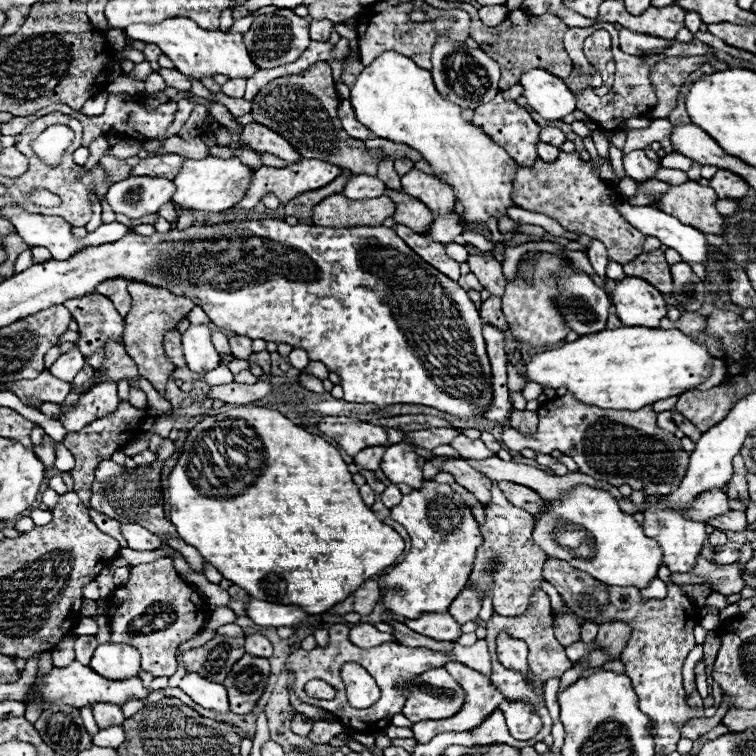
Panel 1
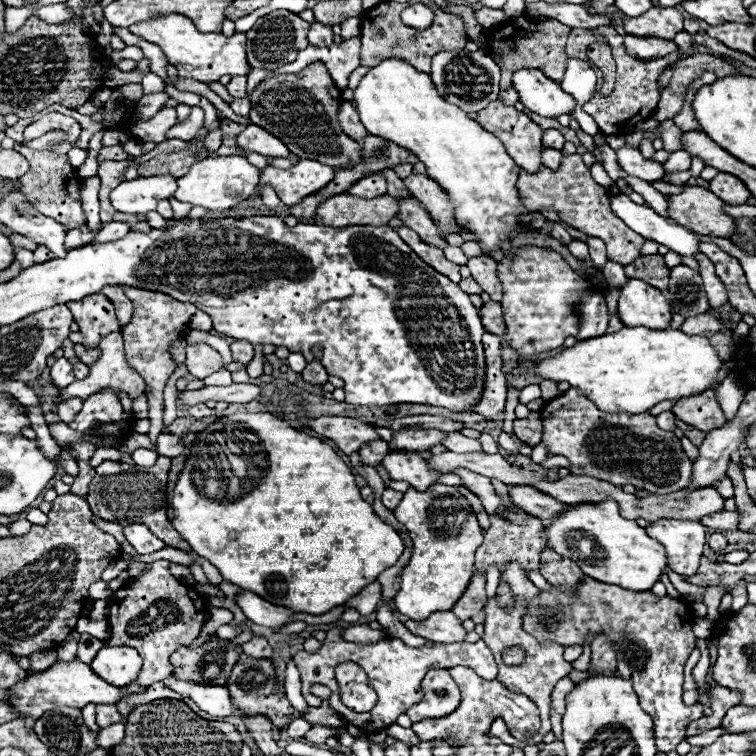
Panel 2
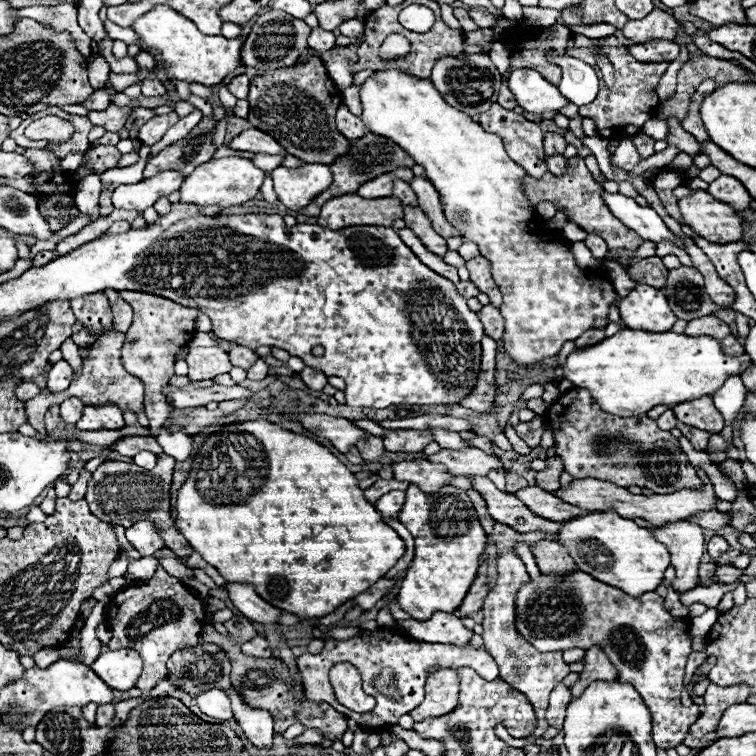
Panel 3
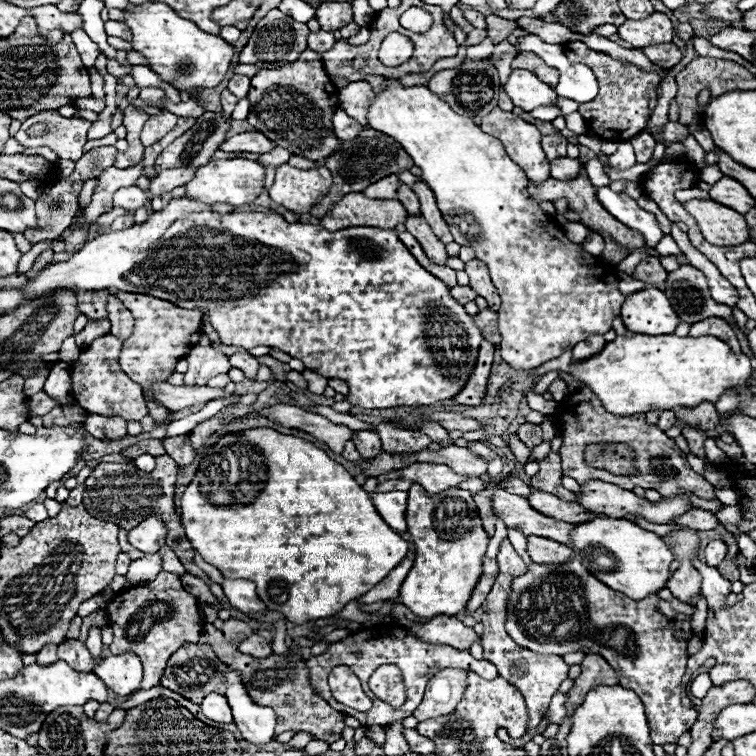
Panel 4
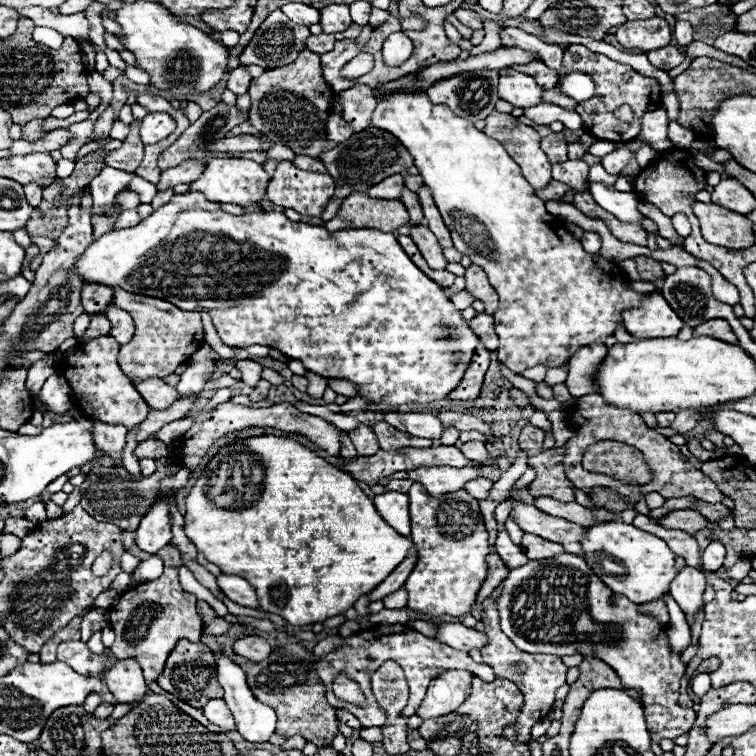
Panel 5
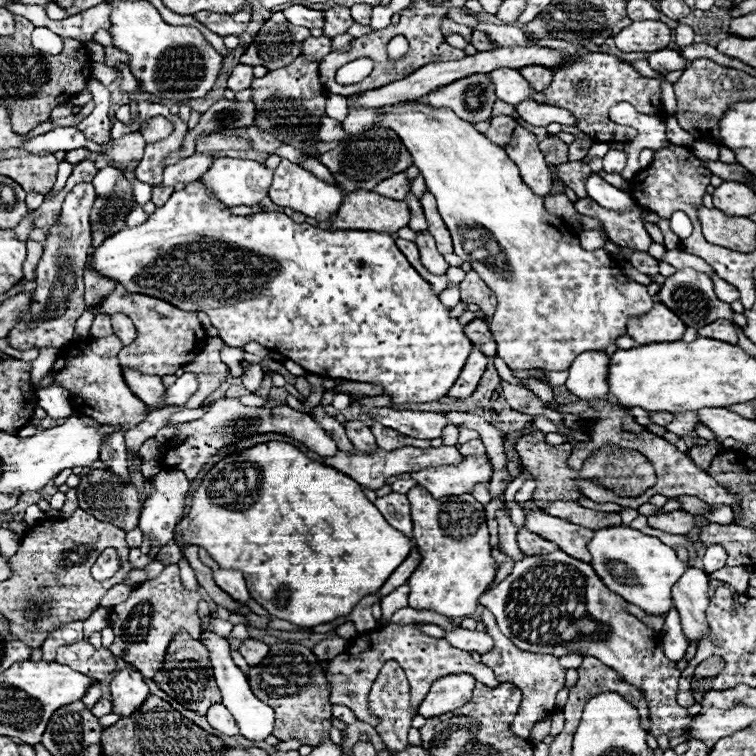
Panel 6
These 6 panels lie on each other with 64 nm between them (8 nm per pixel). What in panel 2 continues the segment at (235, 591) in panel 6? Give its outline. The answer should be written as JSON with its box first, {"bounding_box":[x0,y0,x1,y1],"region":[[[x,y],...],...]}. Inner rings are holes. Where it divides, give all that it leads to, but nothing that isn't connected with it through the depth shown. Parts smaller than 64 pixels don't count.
{"bounding_box":[236,590,292,628],"region":[[[240,590],[236,594],[236,602],[248,620],[252,620],[254,624],[260,624],[260,626],[268,626],[268,628],[284,626],[292,614],[292,610],[288,610],[284,606],[274,606],[250,590]]]}

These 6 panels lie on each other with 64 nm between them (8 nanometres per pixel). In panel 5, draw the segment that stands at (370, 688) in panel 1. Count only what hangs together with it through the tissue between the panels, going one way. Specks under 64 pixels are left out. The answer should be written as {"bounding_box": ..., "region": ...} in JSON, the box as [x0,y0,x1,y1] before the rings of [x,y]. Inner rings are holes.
{"bounding_box":[332,676,364,704],"region":[[[344,676],[334,680],[332,690],[340,700],[346,700],[346,702],[352,702],[352,704],[364,704],[364,694],[360,692],[360,688],[356,688],[356,682],[352,682]]]}

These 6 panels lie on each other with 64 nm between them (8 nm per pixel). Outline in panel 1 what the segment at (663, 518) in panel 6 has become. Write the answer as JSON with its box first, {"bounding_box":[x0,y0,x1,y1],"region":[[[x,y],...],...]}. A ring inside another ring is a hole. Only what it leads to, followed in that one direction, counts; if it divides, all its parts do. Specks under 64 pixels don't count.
{"bounding_box":[708,510,746,532],"region":[[[732,510],[732,512],[724,514],[724,516],[710,518],[708,524],[710,524],[712,528],[718,528],[718,530],[734,530],[734,532],[736,532],[736,530],[744,530],[744,526],[746,526],[746,514]]]}

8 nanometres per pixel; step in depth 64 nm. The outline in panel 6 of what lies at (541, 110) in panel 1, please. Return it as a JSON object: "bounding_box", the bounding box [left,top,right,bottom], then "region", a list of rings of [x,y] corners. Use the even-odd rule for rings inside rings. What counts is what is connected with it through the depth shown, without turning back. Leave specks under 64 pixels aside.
{"bounding_box":[488,68,534,104],"region":[[[500,68],[500,70],[492,70],[488,74],[490,82],[494,84],[494,90],[496,90],[496,96],[508,104],[520,104],[522,100],[528,100],[532,98],[534,90],[532,86],[528,84],[528,80],[524,80],[520,76],[518,70],[508,70],[508,68]]]}

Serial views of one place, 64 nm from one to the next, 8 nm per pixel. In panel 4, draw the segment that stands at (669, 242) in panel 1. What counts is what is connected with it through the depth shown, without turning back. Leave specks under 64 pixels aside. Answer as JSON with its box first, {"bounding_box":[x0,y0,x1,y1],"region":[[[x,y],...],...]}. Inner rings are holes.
{"bounding_box":[596,186,664,248],"region":[[[608,186],[596,188],[596,196],[598,196],[600,204],[602,204],[616,220],[626,224],[626,226],[632,226],[632,228],[640,230],[640,232],[644,234],[644,238],[646,238],[646,246],[656,248],[656,244],[660,242],[660,238],[662,238],[664,234],[660,232],[656,218],[654,218],[650,212],[638,208],[638,204],[636,204],[634,198],[630,198],[630,196],[624,194],[624,192],[612,192]]]}

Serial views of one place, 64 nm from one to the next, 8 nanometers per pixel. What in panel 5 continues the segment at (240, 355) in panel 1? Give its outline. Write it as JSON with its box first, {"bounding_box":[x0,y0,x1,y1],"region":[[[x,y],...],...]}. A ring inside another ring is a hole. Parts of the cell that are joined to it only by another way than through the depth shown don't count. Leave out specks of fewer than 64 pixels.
{"bounding_box":[236,360,262,386],"region":[[[238,360],[236,368],[242,370],[242,382],[248,386],[256,386],[260,382],[260,374],[262,374],[262,366],[258,362],[252,360]]]}

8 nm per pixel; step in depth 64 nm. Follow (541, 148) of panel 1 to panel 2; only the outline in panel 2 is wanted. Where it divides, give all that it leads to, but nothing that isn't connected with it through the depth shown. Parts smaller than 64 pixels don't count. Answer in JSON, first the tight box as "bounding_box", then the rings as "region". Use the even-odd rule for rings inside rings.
{"bounding_box":[542,148,562,170],"region":[[[544,148],[542,150],[542,164],[550,170],[558,170],[560,168],[560,162],[562,162],[562,152],[560,150],[550,150],[550,148]]]}

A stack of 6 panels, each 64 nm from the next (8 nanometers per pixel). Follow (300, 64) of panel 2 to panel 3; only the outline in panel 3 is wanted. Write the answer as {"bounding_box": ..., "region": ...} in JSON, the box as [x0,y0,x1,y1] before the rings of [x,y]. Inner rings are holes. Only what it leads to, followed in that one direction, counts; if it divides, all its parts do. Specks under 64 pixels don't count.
{"bounding_box":[320,44,358,90],"region":[[[350,44],[350,46],[334,48],[334,50],[328,50],[328,52],[320,54],[320,58],[324,58],[326,70],[330,72],[330,78],[336,82],[336,86],[340,90],[344,90],[344,86],[350,86],[352,84],[350,66],[358,62],[356,46],[358,44]]]}

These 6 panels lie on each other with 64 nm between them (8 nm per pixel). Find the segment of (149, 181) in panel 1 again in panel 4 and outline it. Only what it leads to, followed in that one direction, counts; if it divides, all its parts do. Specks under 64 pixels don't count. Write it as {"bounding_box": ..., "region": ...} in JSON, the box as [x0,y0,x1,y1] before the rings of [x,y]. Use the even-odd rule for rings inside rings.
{"bounding_box":[114,168,196,210],"region":[[[170,168],[170,170],[162,170],[152,182],[150,182],[150,196],[158,196],[158,194],[164,194],[164,192],[170,192],[174,190],[176,186],[182,186],[182,184],[188,184],[192,178],[194,178],[196,170],[192,168]],[[138,186],[120,188],[114,194],[114,206],[120,206],[124,210],[136,210],[136,208],[140,208],[140,206],[144,206],[148,202],[146,196],[148,196],[148,192],[146,190],[140,190]]]}

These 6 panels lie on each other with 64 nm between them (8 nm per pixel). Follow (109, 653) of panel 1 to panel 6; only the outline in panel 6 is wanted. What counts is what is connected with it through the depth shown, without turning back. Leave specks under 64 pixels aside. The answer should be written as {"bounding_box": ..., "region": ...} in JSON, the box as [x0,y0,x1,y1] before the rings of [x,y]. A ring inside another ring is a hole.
{"bounding_box":[110,668,150,718],"region":[[[124,668],[114,672],[114,680],[110,682],[110,694],[112,694],[112,712],[126,718],[144,704],[150,690],[144,684],[142,674],[138,670]]]}

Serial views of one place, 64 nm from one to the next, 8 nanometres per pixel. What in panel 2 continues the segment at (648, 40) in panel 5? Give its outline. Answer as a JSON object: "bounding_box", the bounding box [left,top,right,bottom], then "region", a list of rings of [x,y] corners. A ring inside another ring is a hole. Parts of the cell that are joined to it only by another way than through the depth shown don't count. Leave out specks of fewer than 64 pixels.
{"bounding_box":[607,5,684,40],"region":[[[615,5],[609,6],[607,15],[614,14],[614,13],[621,13],[623,16],[625,16],[624,17],[624,30],[626,30],[626,34],[634,34],[634,36],[654,36],[654,38],[664,38],[664,40],[674,40],[674,36],[676,36],[678,32],[682,32],[682,30],[684,30],[684,28],[682,28],[682,20],[684,20],[684,18],[680,16],[680,12],[678,12],[676,8],[650,8],[650,10],[646,12],[646,14],[642,14],[642,16],[638,16],[638,18],[630,18],[626,16],[625,14],[623,14],[622,12],[620,12],[620,10],[618,10],[618,8],[616,8]]]}

